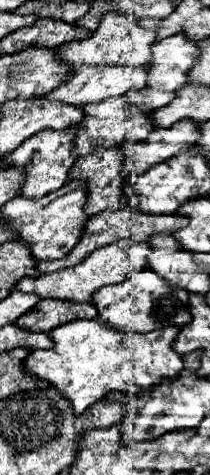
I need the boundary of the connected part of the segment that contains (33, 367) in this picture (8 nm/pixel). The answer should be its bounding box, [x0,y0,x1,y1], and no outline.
[26,319,184,413]

